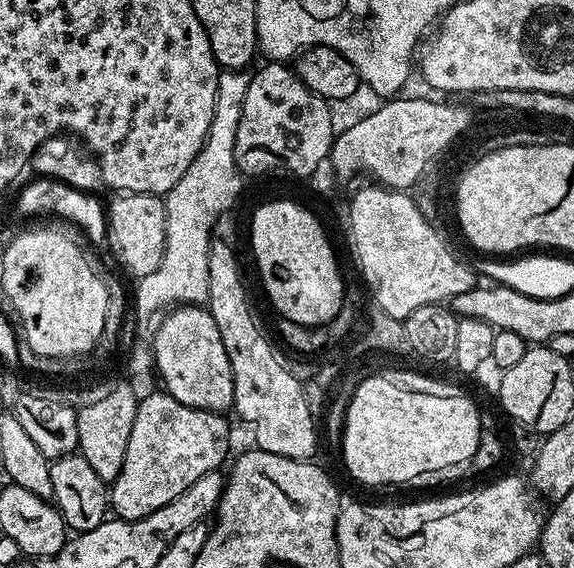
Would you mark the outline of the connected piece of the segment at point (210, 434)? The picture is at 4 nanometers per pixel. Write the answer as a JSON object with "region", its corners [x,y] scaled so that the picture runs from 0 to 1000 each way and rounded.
{"region":[[[286,687],[267,690],[239,715],[235,750],[228,750],[228,778],[221,778],[221,806],[214,827],[188,861],[190,893],[207,915],[240,915],[270,905],[291,884],[312,877],[354,835],[376,831],[399,796],[399,746],[382,725],[362,725],[319,715]]]}

